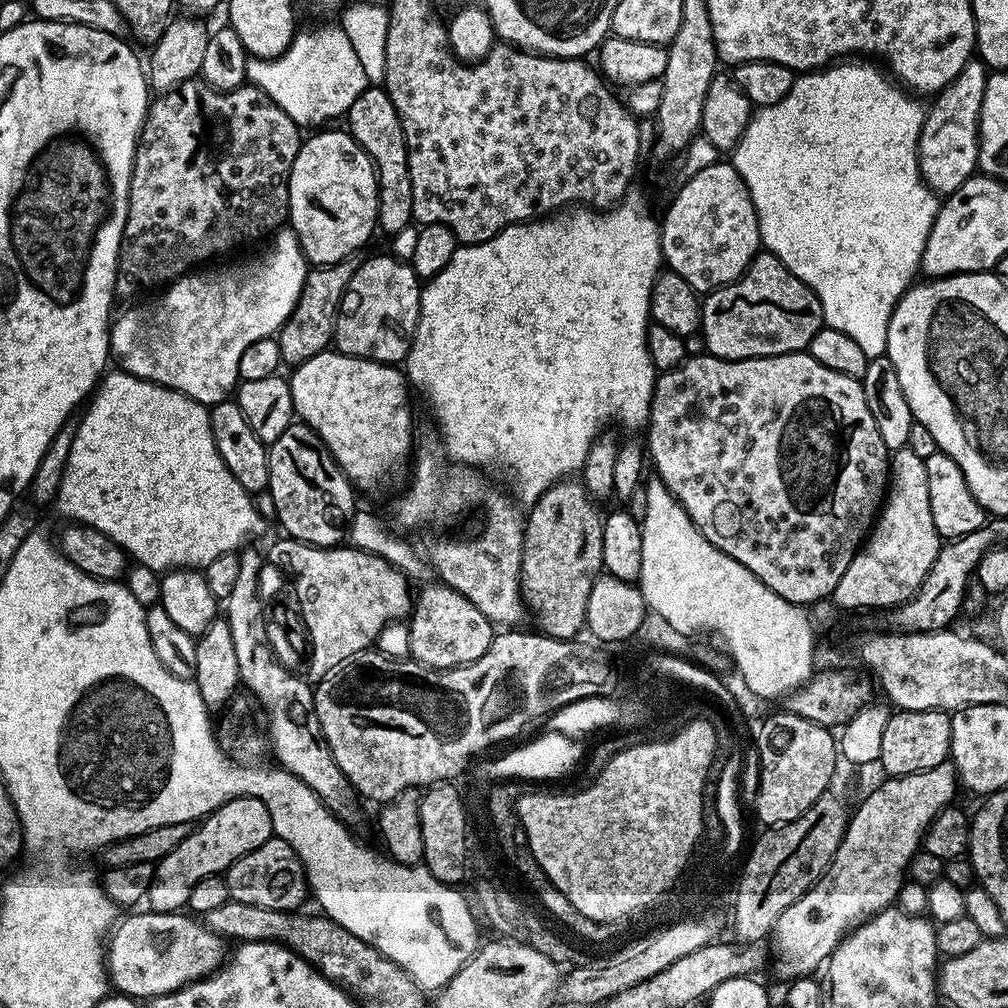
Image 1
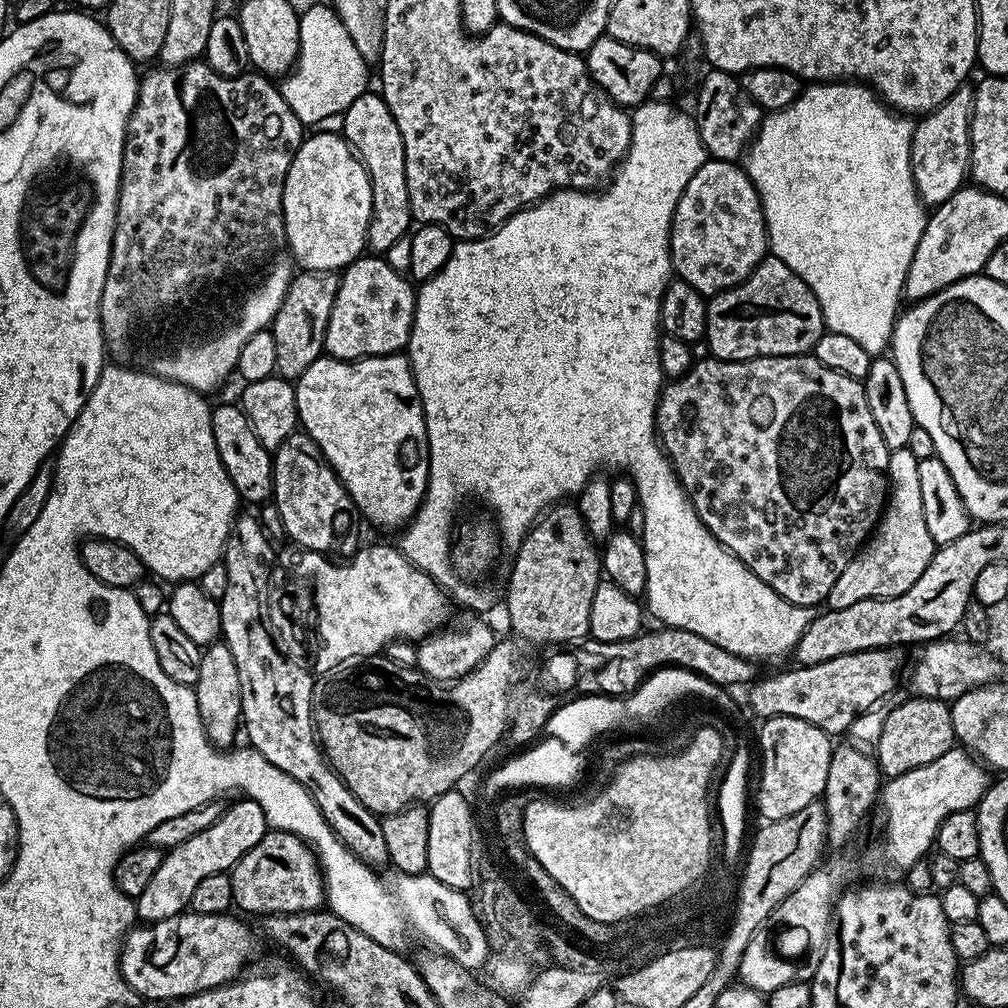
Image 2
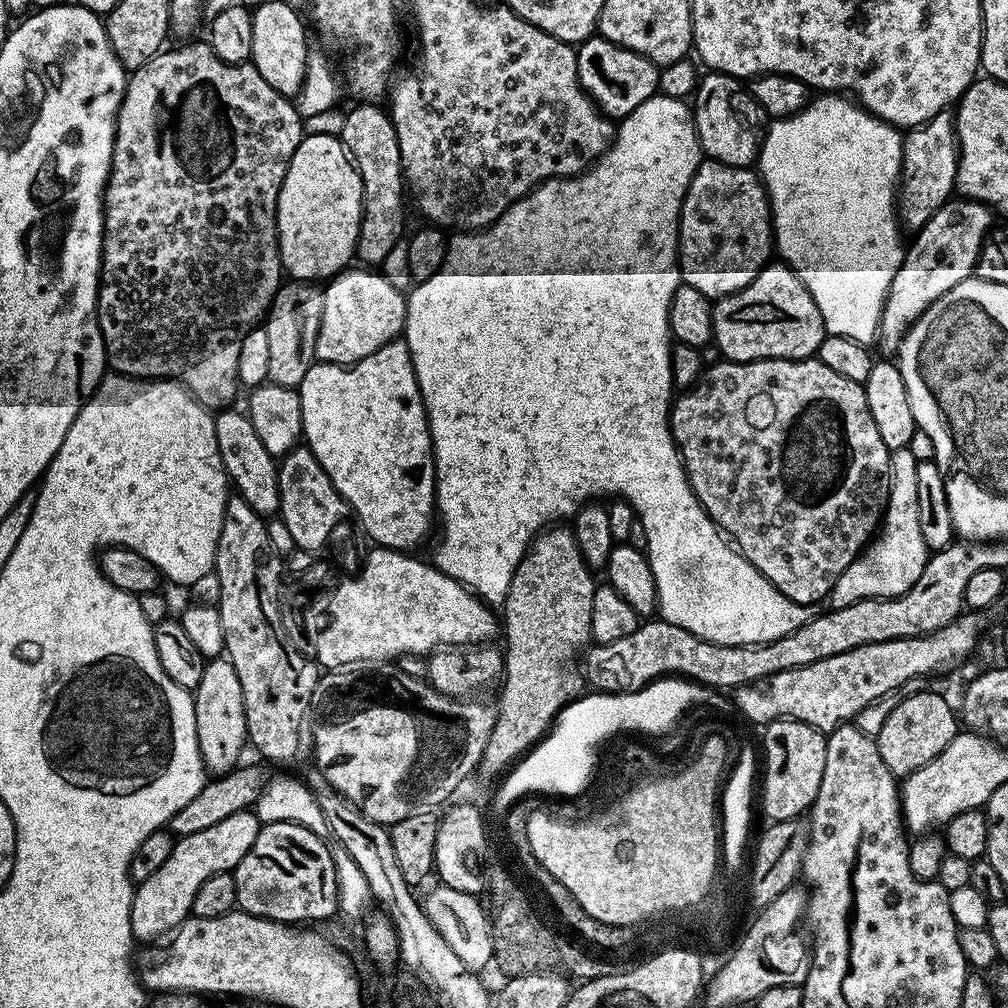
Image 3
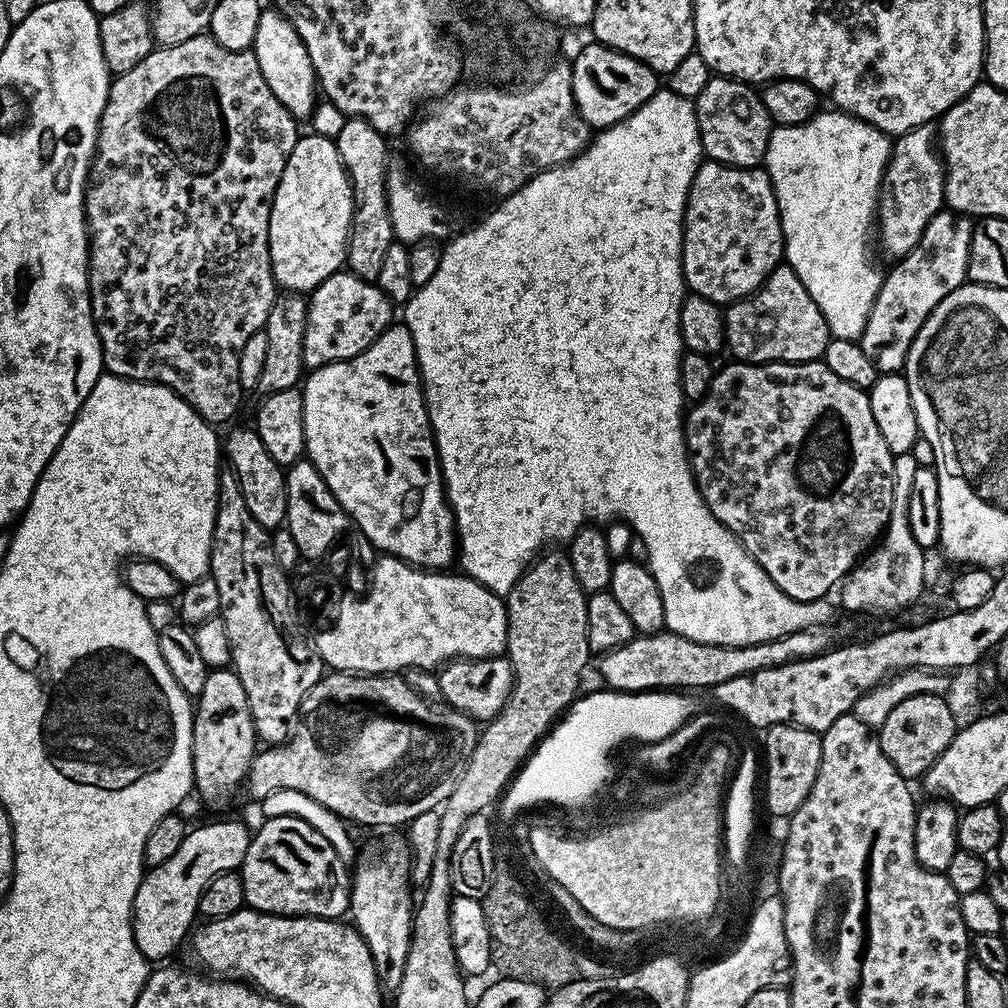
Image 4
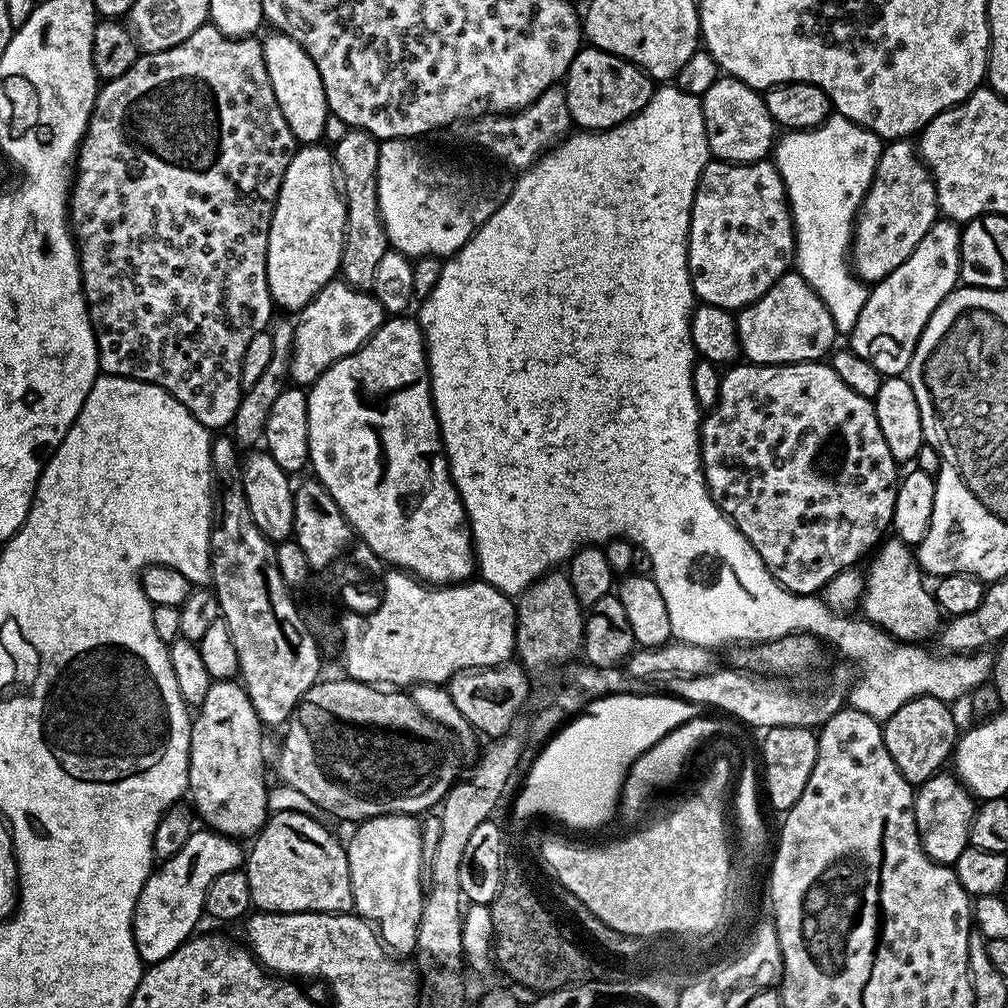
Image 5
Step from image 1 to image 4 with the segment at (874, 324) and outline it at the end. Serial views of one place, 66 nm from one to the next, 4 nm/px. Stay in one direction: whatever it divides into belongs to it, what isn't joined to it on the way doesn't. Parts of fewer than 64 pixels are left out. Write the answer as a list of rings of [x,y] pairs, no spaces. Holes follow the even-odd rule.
[[[839,110],[824,111],[817,111],[816,115],[807,124],[795,124],[794,126],[782,124],[773,127],[772,137],[764,155],[763,167],[766,169],[770,182],[774,186],[774,194],[778,202],[782,234],[784,235],[784,260],[787,267],[792,268],[794,274],[800,276],[800,280],[806,286],[810,298],[814,298],[818,310],[822,310],[829,333],[838,340],[859,341],[860,335],[864,333],[866,322],[870,318],[870,310],[878,298],[878,290],[882,283],[882,268],[880,272],[875,258],[872,257],[872,248],[874,252],[874,225],[878,220],[878,205],[884,183],[884,171],[888,165],[888,159],[892,156],[893,141],[885,132],[879,132],[877,128],[870,126],[864,120],[857,118],[857,116],[849,116],[847,112]]]

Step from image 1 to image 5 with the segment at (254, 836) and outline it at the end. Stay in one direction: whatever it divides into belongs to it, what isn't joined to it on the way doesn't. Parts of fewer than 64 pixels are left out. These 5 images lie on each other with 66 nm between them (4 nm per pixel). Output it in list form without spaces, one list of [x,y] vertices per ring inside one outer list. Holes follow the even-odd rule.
[[[193,831],[190,842],[186,842],[186,846],[178,850],[178,854],[163,861],[142,886],[142,894],[138,894],[138,902],[134,906],[132,915],[132,933],[140,959],[145,965],[157,964],[162,962],[162,958],[170,958],[170,954],[174,954],[178,946],[182,946],[189,940],[197,931],[196,923],[199,922],[200,916],[205,915],[204,903],[206,902],[206,890],[210,890],[210,882],[214,882],[218,874],[226,874],[226,870],[234,870],[245,863],[245,849],[243,847],[240,849],[236,845],[239,843],[233,837],[224,836],[221,832],[203,831]]]

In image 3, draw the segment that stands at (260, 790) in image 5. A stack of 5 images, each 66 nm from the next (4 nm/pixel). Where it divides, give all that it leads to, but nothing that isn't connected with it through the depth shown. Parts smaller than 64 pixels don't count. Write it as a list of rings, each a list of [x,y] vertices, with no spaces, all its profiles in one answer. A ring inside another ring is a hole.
[[[212,658],[202,670],[202,682],[194,689],[196,733],[205,769],[212,774],[231,772],[241,763],[240,751],[249,743],[246,710],[242,698],[242,682],[234,674],[234,666],[226,658]]]

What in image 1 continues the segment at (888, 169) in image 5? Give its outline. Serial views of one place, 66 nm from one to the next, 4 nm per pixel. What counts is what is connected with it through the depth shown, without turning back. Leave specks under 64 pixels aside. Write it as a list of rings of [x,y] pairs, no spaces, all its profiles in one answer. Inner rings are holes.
[[[973,58],[958,70],[958,78],[935,93],[936,100],[926,108],[924,125],[918,138],[916,157],[920,163],[922,178],[937,197],[950,195],[962,182],[977,171],[980,163],[980,111],[982,94],[986,94],[986,82],[990,72],[983,60]]]

